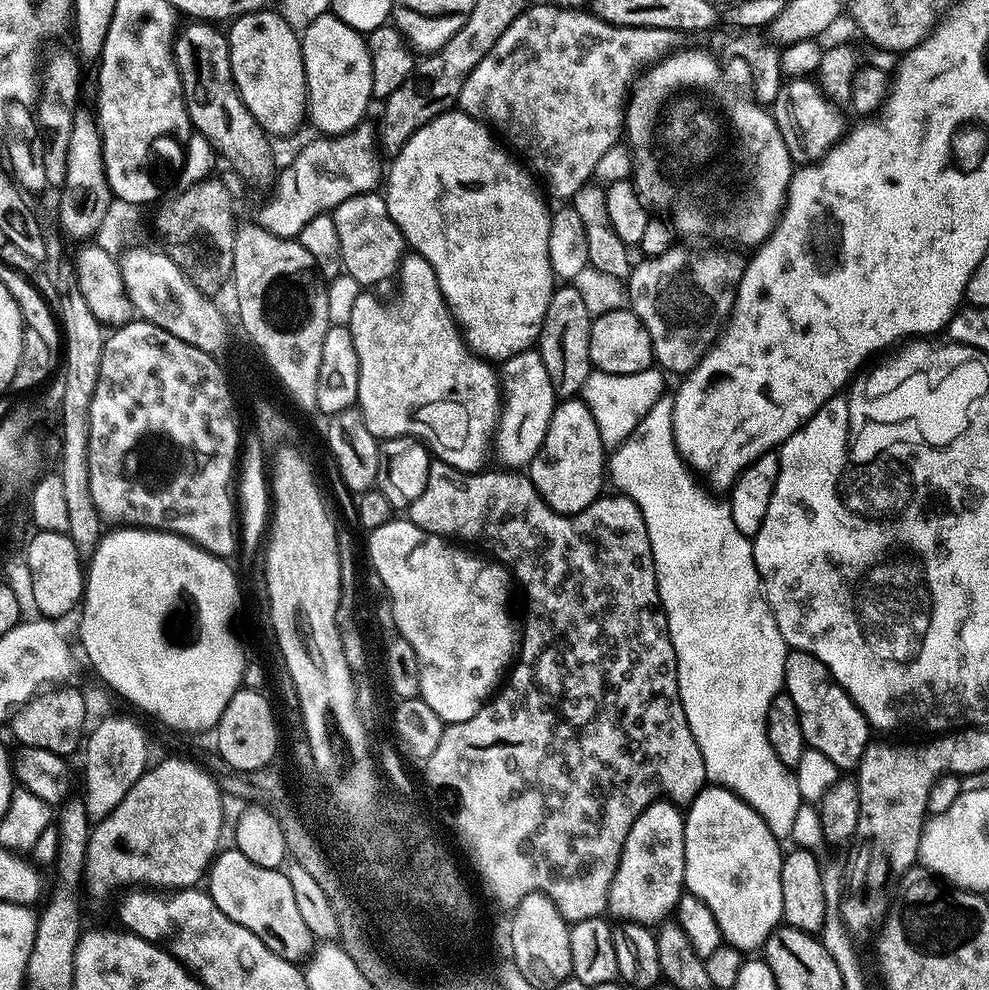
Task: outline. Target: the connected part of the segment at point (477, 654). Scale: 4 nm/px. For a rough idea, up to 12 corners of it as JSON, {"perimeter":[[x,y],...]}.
{"perimeter":[[406,518],[367,533],[420,663],[474,718],[518,652],[508,569]]}

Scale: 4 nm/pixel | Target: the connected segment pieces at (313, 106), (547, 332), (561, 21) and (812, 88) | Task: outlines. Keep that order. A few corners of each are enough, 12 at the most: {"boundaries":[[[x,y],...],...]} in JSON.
{"boundaries":[[[331,11],[300,49],[307,119],[351,132],[373,103],[365,33]],[[572,284],[553,291],[536,350],[556,397],[592,371],[593,317]],[[525,7],[458,108],[568,202],[682,36]],[[812,78],[770,105],[786,150],[823,159],[845,135],[841,105]]]}

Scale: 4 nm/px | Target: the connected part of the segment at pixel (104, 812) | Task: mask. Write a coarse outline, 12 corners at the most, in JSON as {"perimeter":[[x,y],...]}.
{"perimeter":[[128,716],[89,731],[84,809],[110,815],[150,767],[148,736]]}

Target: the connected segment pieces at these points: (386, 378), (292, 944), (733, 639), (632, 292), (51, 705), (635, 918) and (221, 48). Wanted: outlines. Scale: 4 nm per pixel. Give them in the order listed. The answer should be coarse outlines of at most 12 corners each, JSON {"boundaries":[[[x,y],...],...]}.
{"boundaries":[[[426,258],[400,301],[362,290],[346,325],[356,404],[380,440],[412,436],[485,467],[497,369],[468,347]],[[226,848],[206,891],[232,922],[297,963],[314,937],[285,871]],[[671,395],[607,457],[642,510],[708,780],[784,842],[762,734],[790,649]],[[641,259],[626,296],[655,363],[687,374],[732,315],[745,261]],[[72,686],[32,697],[12,714],[17,745],[71,757],[88,704]],[[655,800],[608,891],[620,922],[656,926],[685,895],[684,812]],[[188,22],[172,56],[193,129],[240,176],[273,175],[228,37]]]}

